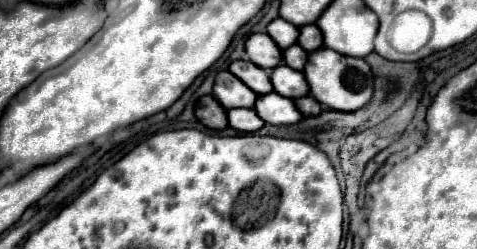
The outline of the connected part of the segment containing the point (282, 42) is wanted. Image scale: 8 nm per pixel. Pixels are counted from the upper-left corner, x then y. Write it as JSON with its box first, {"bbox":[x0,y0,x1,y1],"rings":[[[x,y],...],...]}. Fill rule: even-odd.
{"bbox":[267,18,299,50],"rings":[[[277,18],[273,20],[269,26],[267,26],[267,34],[277,42],[277,46],[281,50],[287,50],[291,44],[297,44],[299,40],[299,30],[297,26],[293,26],[291,22],[283,20],[283,18]]]}

